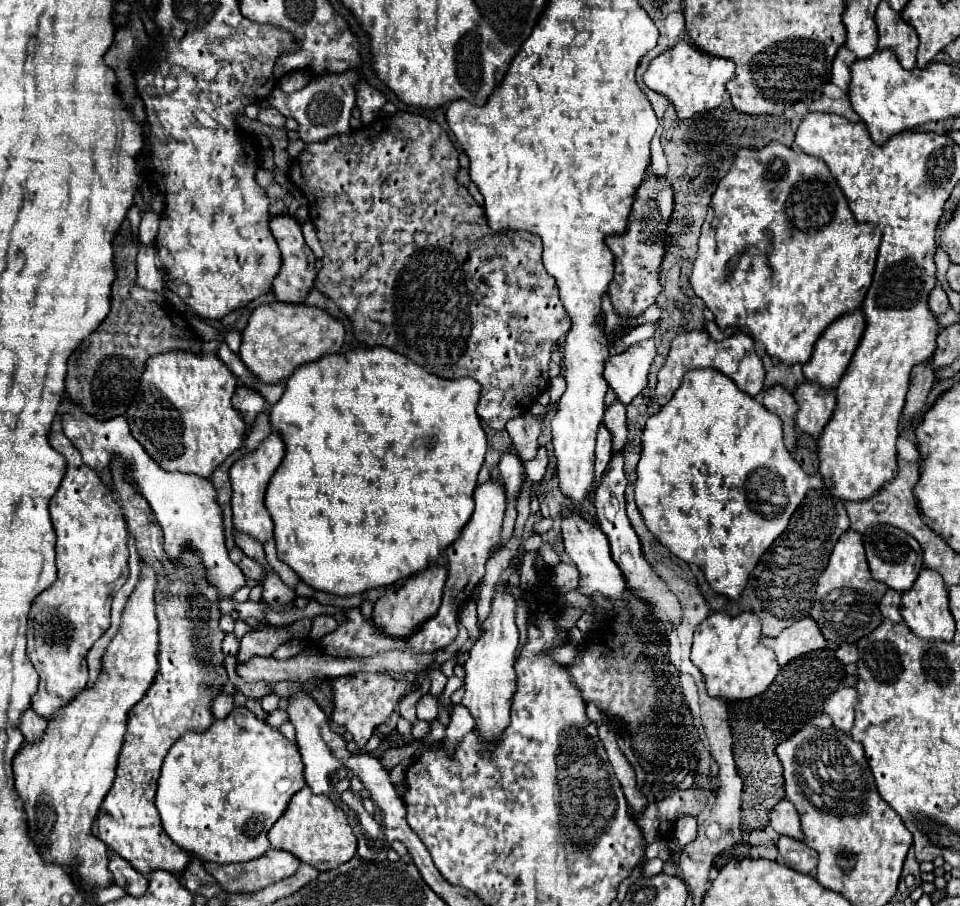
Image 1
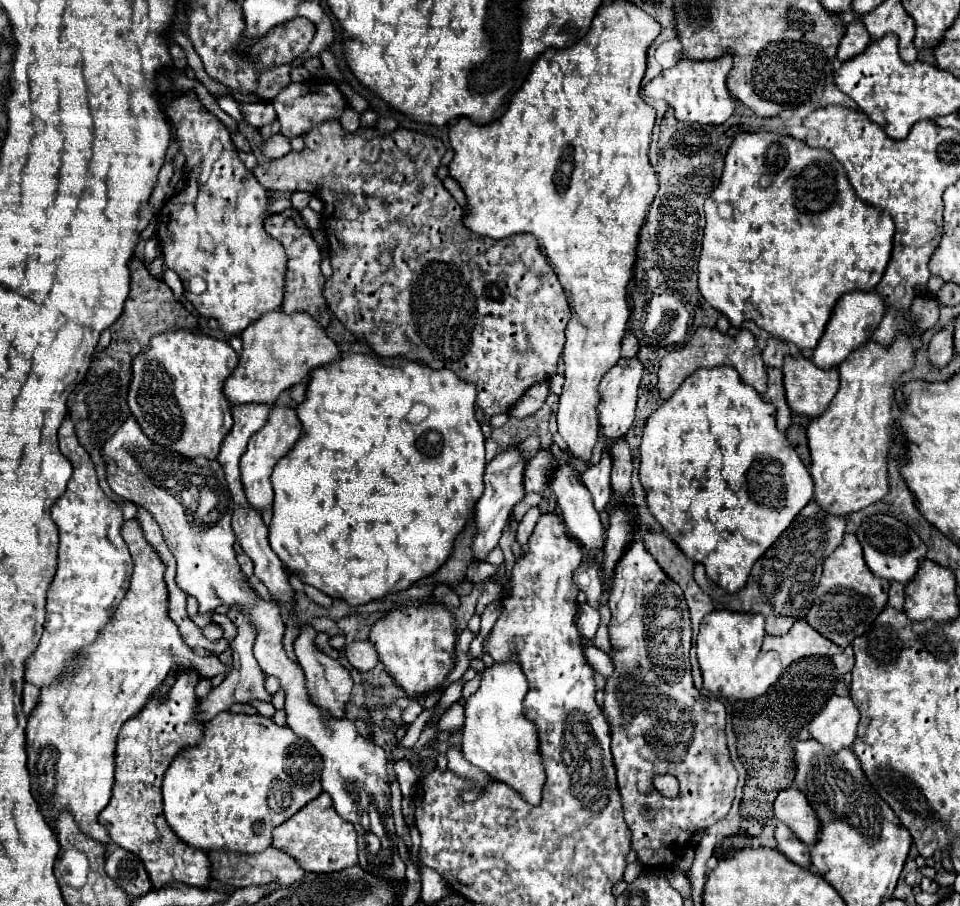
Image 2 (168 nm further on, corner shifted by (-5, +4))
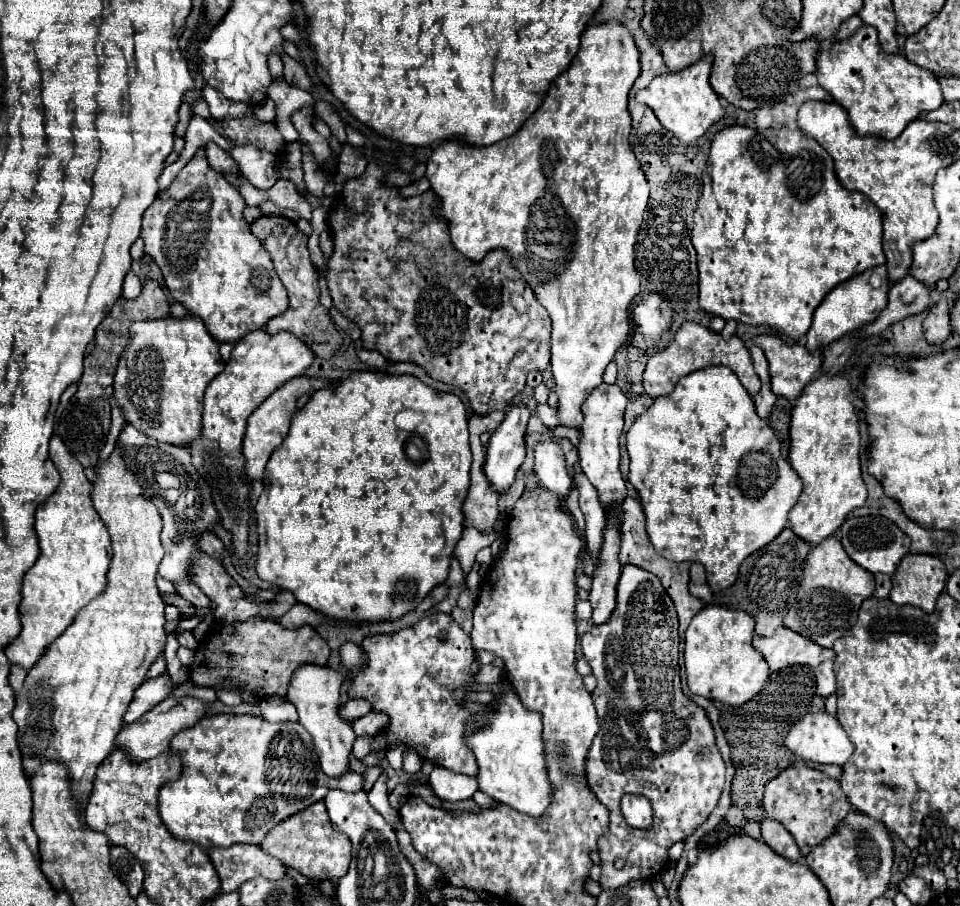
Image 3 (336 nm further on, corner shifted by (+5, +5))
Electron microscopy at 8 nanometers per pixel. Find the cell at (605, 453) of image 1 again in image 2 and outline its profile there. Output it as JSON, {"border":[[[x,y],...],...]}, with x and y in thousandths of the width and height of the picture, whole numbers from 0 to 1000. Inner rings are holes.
{"border":[[[628,500],[626,509],[622,513],[616,513],[605,522],[605,531],[616,542],[620,562],[628,564],[636,549],[636,504],[632,504],[632,500]]]}

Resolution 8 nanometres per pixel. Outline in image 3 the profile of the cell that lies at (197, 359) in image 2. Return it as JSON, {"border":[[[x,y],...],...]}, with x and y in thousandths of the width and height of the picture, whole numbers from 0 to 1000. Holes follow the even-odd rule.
{"border":[[[205,349],[195,351],[170,351],[170,353],[153,353],[141,355],[136,360],[136,377],[128,386],[124,395],[122,413],[120,413],[120,442],[130,459],[130,466],[139,468],[145,477],[153,479],[172,490],[195,492],[201,486],[209,483],[209,455],[211,455],[211,435],[216,424],[232,408],[232,397],[228,391],[228,377],[216,366],[214,358]]]}

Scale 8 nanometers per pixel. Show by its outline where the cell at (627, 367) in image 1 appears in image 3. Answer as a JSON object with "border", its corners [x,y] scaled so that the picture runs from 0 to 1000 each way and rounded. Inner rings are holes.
{"border":[[[624,424],[609,442],[607,457],[609,464],[605,468],[605,488],[603,488],[603,508],[605,519],[616,530],[616,534],[624,541],[626,558],[632,561],[641,554],[647,554],[653,545],[651,532],[645,521],[645,481],[649,477],[649,455],[653,448],[653,437],[647,433],[643,424]]]}

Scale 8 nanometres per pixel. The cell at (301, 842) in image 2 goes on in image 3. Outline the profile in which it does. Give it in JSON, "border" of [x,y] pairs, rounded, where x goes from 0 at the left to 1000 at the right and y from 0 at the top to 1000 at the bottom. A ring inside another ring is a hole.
{"border":[[[336,885],[324,887],[322,892],[318,892],[318,896],[309,896],[297,903],[293,909],[284,912],[274,925],[272,936],[293,949],[297,956],[307,958],[316,967],[328,971],[353,971],[355,967],[359,967],[366,951],[366,927],[345,912]]]}

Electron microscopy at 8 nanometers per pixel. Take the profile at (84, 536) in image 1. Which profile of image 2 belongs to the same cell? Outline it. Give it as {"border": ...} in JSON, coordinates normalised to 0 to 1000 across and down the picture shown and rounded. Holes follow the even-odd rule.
{"border":[[[72,458],[61,474],[61,496],[74,509],[76,526],[72,529],[70,542],[53,560],[53,573],[61,586],[61,624],[49,650],[45,703],[26,732],[26,752],[41,760],[57,754],[57,747],[66,741],[72,725],[103,703],[103,694],[118,681],[139,632],[139,619],[126,593],[128,566],[103,538],[97,509],[82,491]]]}

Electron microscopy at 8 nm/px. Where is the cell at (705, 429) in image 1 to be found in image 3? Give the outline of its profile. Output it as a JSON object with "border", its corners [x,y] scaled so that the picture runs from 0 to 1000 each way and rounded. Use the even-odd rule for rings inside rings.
{"border":[[[739,404],[734,408],[724,408],[724,411],[716,413],[716,415],[711,415],[697,437],[682,439],[682,444],[674,450],[674,455],[668,457],[661,464],[661,468],[655,472],[655,477],[653,477],[653,497],[655,497],[655,506],[657,506],[655,532],[666,543],[666,552],[668,552],[670,565],[674,570],[674,587],[676,587],[676,594],[678,594],[680,603],[695,618],[701,618],[701,620],[714,620],[716,618],[716,620],[732,623],[734,629],[736,629],[736,642],[745,653],[747,651],[757,651],[759,647],[764,647],[766,640],[768,640],[772,620],[780,611],[784,611],[786,607],[801,600],[801,596],[805,596],[820,581],[820,567],[828,558],[828,554],[830,554],[830,550],[832,550],[832,545],[836,541],[834,528],[830,525],[830,521],[826,521],[824,512],[814,503],[814,492],[811,492],[811,486],[809,486],[807,477],[799,468],[799,464],[793,464],[789,459],[784,439],[780,437],[780,433],[774,428],[770,417],[757,404]]]}

